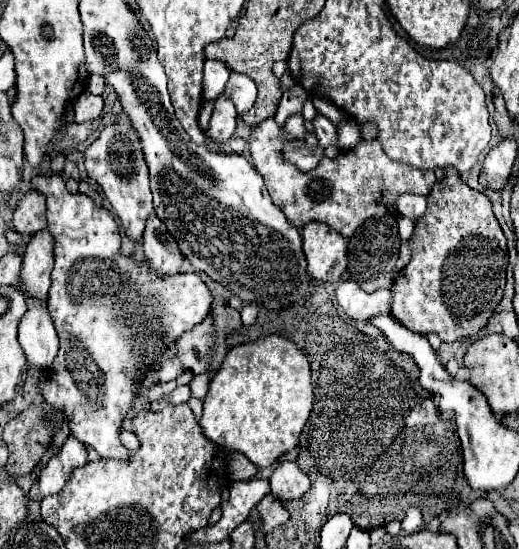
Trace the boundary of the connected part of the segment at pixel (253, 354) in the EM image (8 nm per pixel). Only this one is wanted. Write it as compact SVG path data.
M269 335L253 343L235 345L229 349L219 371L209 383L207 397L203 401L203 417L199 421L207 439L227 451L241 451L253 465L269 467L281 455L291 451L299 443L299 435L311 415L313 407L313 381L309 361L303 353L285 337Z

